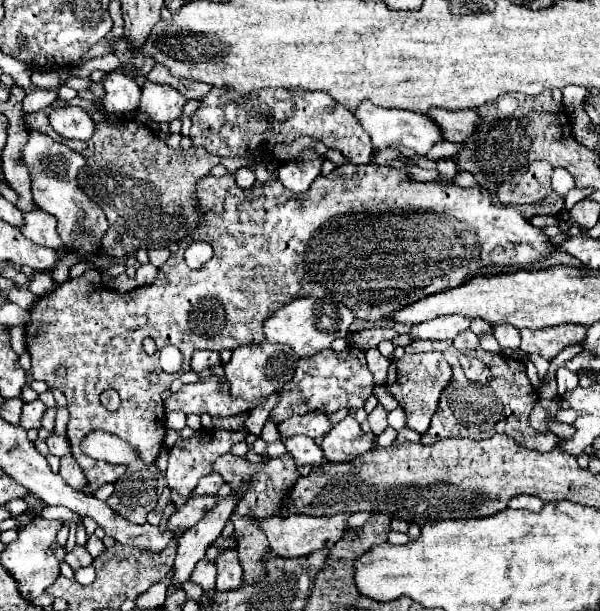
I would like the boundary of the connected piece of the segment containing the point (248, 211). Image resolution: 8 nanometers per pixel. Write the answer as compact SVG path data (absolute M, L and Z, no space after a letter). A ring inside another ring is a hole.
M347 163L347 165L341 165L341 167L335 167L331 173L327 175L319 175L311 187L305 191L305 193L291 193L289 189L283 189L283 183L279 179L271 179L267 183L259 183L255 181L251 187L243 189L237 185L235 181L235 175L227 173L225 177L221 179L215 179L211 175L203 177L197 181L195 189L193 189L193 197L203 213L203 217L199 219L199 227L187 235L183 241L179 241L179 249L177 253L173 253L165 265L159 269L155 281L151 285L141 285L129 293L117 293L117 291L111 291L107 289L105 285L95 285L95 283L89 283L85 277L77 277L77 279L69 279L61 285L57 285L53 291L41 295L35 305L31 307L29 311L29 323L25 325L25 337L27 337L27 351L31 355L31 375L33 379L41 379L49 385L49 389L59 389L63 391L63 395L67 397L69 401L69 425L67 425L67 439L71 443L71 453L75 457L75 461L79 463L79 467L83 469L85 477L87 477L87 485L83 489L85 495L95 495L95 491L105 485L105 483L115 483L123 473L125 473L125 465L111 465L107 461L97 461L97 459L91 459L87 457L79 445L83 441L83 437L87 437L91 431L109 431L113 435L117 435L119 439L123 439L125 443L129 443L135 453L139 455L139 459L143 463L153 463L159 455L159 449L163 445L163 435L165 435L165 409L163 409L163 399L161 399L161 393L165 389L169 389L169 385L185 371L189 371L189 359L193 355L193 351L197 349L211 349L211 351L225 351L225 349L237 349L239 345L247 345L247 343L261 343L265 339L265 333L263 333L263 323L275 313L279 311L283 305L295 301L295 299L301 299L301 297L319 297L319 299L325 299L325 297L331 297L339 303L345 303L347 309L353 311L353 315L357 319L363 319L363 321L379 321L379 319L387 319L391 315L391 311L395 313L399 307L405 307L405 305L411 305L423 297L429 297L433 293L439 293L439 291L445 291L445 289L453 289L457 285L461 285L467 277L471 277L477 269L481 267L487 267L487 265L503 265L503 267L525 267L525 265L537 265L539 259L543 261L545 269L547 267L553 267L553 265L571 265L571 267L583 267L579 265L579 261L575 261L575 257L567 257L565 253L551 253L551 257L543 257L543 253L547 253L547 249L555 249L545 233L537 227L533 227L521 213L517 207L505 207L505 205L495 205L493 199L491 199L491 193L487 187L483 185L475 185L475 187L459 187L455 183L421 183L421 181L411 181L407 177L405 171L399 171L399 169L393 169L393 167L385 167L385 165L375 165L375 163L367 163L367 165L355 165L355 163ZM191 241L205 241L213 247L213 257L199 269L189 269L185 259L183 259L183 251L185 247L191 243ZM147 337L153 337L155 343L159 345L157 347L157 353L151 357L143 351L143 339ZM165 345L177 345L181 355L183 355L183 367L179 373L165 373L161 367L159 367L159 351L165 347ZM57 365L65 365L67 367L67 373L63 377L57 377L55 371L57 371ZM149 373L159 373L159 383L157 385L151 385L149 383ZM107 389L115 389L119 395L121 395L121 407L111 413L107 411L101 401L99 401L99 395Z

